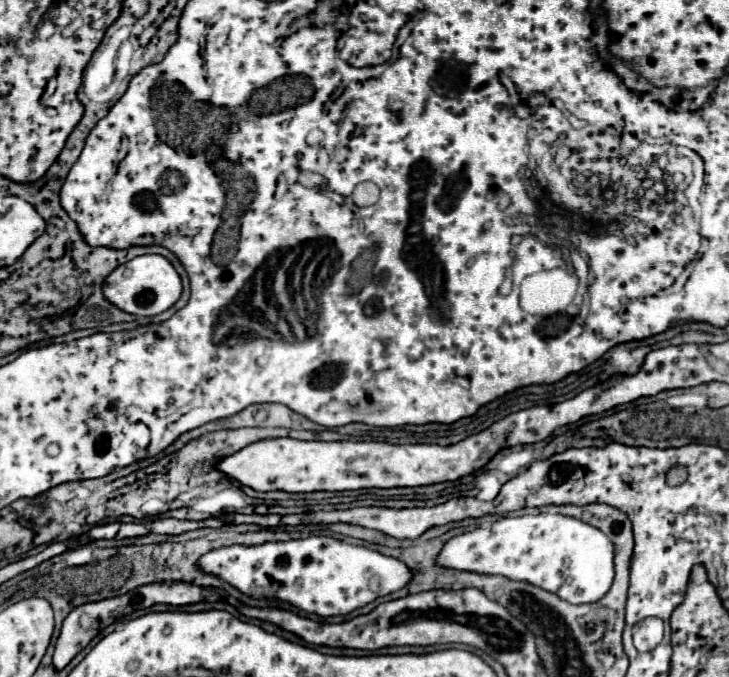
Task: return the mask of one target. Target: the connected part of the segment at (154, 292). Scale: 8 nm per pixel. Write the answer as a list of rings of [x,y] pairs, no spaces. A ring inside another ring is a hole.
[[[160,254],[136,256],[118,266],[104,282],[104,296],[108,302],[134,316],[156,316],[174,306],[182,294],[182,282],[174,266]]]

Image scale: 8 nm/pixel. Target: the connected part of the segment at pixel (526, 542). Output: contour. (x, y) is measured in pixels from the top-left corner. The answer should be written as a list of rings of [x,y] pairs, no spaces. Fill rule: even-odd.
[[[562,514],[500,518],[492,526],[454,536],[438,554],[438,564],[454,570],[524,580],[570,604],[600,600],[614,580],[612,542],[598,528]]]

